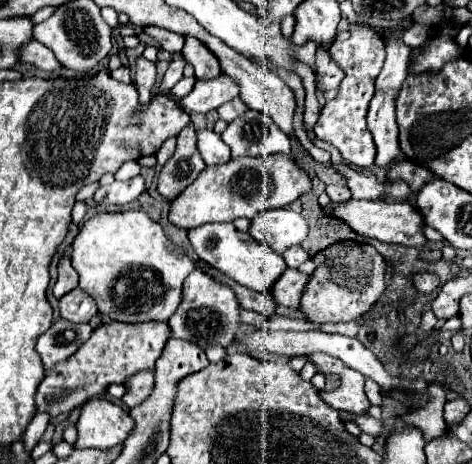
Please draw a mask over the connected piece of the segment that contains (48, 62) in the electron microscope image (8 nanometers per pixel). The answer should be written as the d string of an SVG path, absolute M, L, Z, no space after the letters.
M31 40L27 44L21 46L21 56L19 56L21 62L31 62L33 66L41 68L41 70L57 70L59 68L59 60L55 58L55 54L51 54L51 50L47 50L41 42L37 40Z

